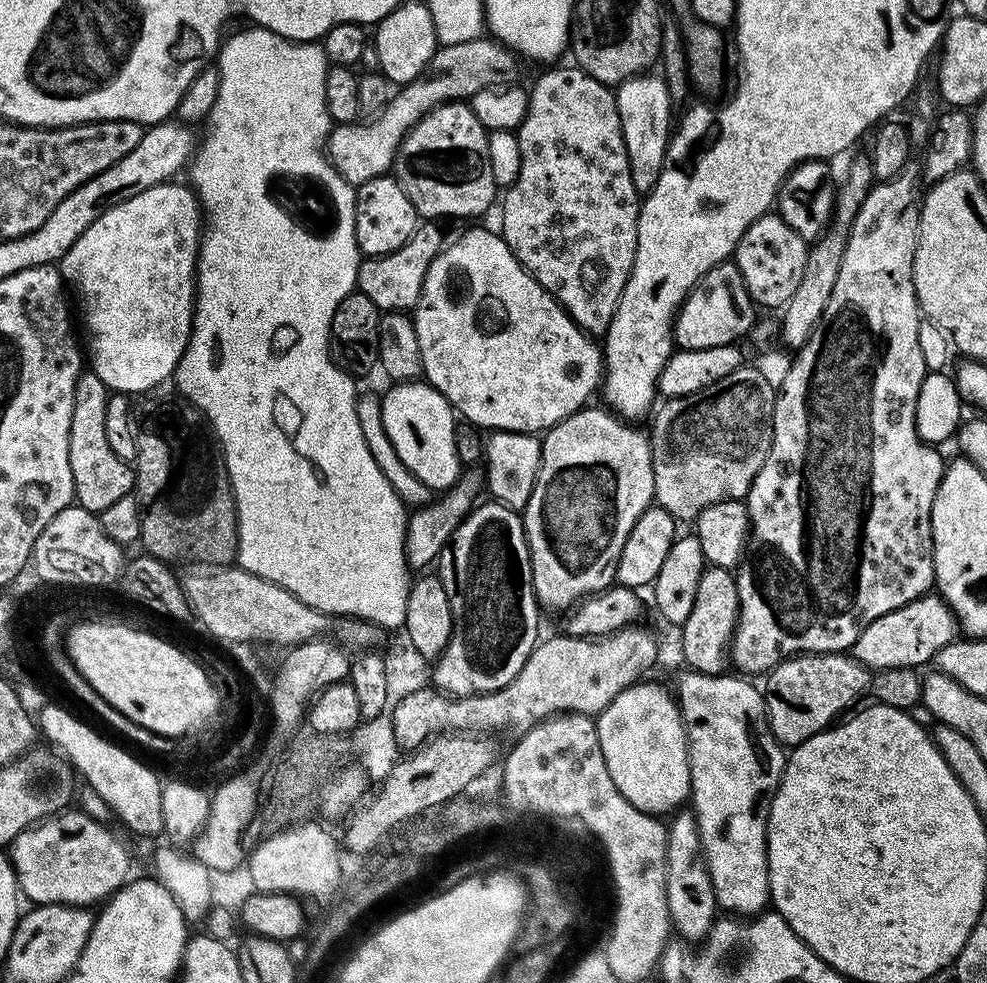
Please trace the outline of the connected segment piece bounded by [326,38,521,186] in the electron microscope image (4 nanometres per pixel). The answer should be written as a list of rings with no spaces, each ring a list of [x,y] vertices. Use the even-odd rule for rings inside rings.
[[[481,38],[437,47],[424,75],[403,85],[397,91],[400,93],[392,101],[388,100],[371,119],[367,122],[337,123],[333,127],[326,141],[329,162],[353,186],[389,175],[393,171],[400,143],[426,113],[433,112],[440,104],[467,101],[474,94],[478,94],[478,90],[508,86],[519,81],[516,80],[520,76],[519,63],[521,61],[516,53],[495,38]]]

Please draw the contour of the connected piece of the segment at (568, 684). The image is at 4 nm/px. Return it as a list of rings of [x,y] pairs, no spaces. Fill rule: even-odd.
[[[625,626],[612,632],[609,636],[601,636],[599,638],[581,638],[579,636],[570,636],[567,634],[559,634],[560,636],[552,636],[549,640],[541,639],[536,645],[536,649],[530,654],[530,658],[526,658],[526,662],[522,666],[522,670],[513,678],[509,684],[502,686],[502,690],[494,690],[487,692],[481,696],[449,696],[435,687],[427,686],[422,689],[415,690],[412,694],[407,694],[406,698],[399,702],[398,706],[390,711],[393,720],[393,732],[397,745],[404,750],[415,750],[421,744],[427,743],[433,736],[439,736],[440,733],[477,733],[492,734],[490,732],[516,732],[515,734],[523,734],[533,728],[535,724],[541,724],[543,720],[547,720],[550,716],[557,714],[567,714],[577,712],[583,716],[599,717],[601,712],[606,710],[606,706],[610,706],[610,702],[614,702],[614,698],[618,698],[618,694],[622,694],[622,690],[631,688],[637,683],[650,668],[656,664],[656,640],[652,637],[652,632],[648,628],[636,628],[640,626]]]

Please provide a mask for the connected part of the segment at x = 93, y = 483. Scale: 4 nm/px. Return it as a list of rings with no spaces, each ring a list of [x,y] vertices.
[[[91,370],[81,371],[74,386],[74,414],[70,418],[70,470],[77,505],[101,513],[118,498],[129,495],[134,488],[134,468],[123,456],[110,450],[106,442],[106,402],[110,390]]]

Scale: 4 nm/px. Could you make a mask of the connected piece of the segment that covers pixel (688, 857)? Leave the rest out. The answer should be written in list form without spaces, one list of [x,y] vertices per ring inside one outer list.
[[[680,810],[671,817],[671,820],[667,825],[668,849],[664,859],[666,862],[668,919],[672,921],[675,935],[680,935],[677,937],[688,942],[700,942],[707,937],[708,931],[712,929],[718,919],[714,886],[710,882],[710,874],[704,861],[704,847],[698,834],[695,815],[691,811]]]

